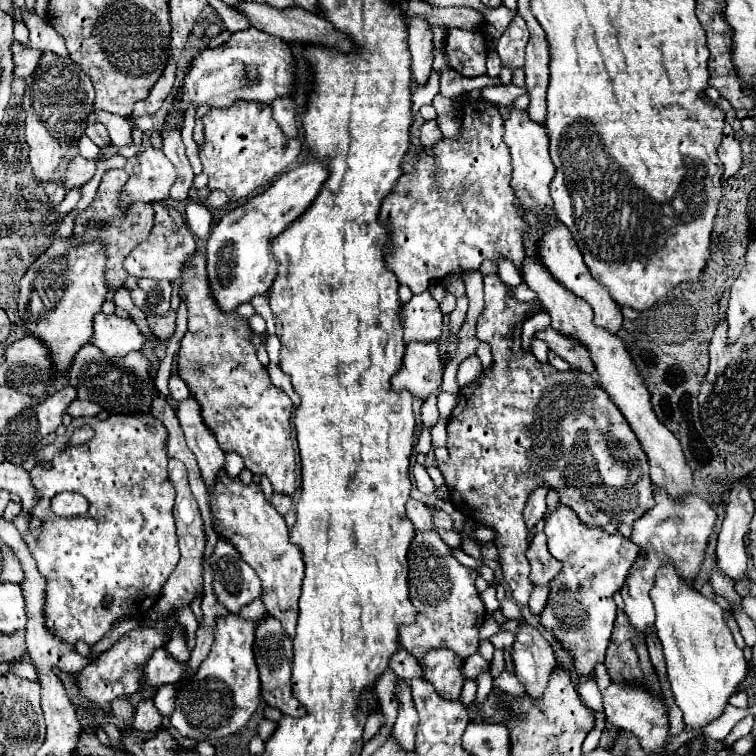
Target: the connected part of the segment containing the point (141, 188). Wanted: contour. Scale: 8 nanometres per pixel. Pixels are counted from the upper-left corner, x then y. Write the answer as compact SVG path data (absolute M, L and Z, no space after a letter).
M148 146L138 160L140 170L128 178L122 190L124 208L134 202L160 202L168 198L168 190L176 180L174 164L162 150Z

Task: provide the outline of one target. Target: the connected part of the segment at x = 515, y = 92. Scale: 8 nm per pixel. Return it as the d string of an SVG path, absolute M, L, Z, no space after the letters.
M508 84L508 86L486 86L482 88L482 100L488 100L492 104L508 104L512 106L514 98L524 94L526 88L518 88L514 84Z

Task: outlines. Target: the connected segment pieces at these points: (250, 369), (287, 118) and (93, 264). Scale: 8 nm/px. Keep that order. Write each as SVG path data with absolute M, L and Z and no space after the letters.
M194 256L180 278L180 294L188 306L188 330L180 342L178 376L188 384L200 406L206 428L214 434L222 452L236 452L244 458L254 476L266 476L274 492L294 496L296 454L290 438L292 402L276 388L266 368L256 358L252 328L238 312L224 312L212 296L206 258Z
M280 98L272 102L272 110L274 110L274 120L280 124L282 132L288 138L298 138L298 110L292 98Z
M58 238L40 254L20 280L18 312L30 334L44 340L52 350L56 376L60 376L76 356L76 352L92 338L92 320L100 312L106 294L106 244L100 238L78 242L78 238Z

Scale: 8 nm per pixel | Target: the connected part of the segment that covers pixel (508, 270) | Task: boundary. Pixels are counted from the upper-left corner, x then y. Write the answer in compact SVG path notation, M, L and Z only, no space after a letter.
M508 259L498 261L497 265L498 276L507 285L516 287L523 282L519 271Z

